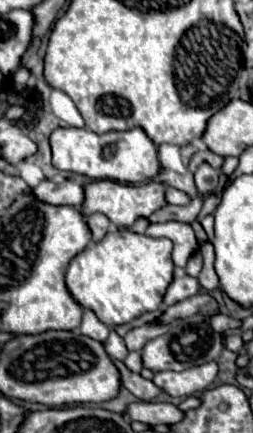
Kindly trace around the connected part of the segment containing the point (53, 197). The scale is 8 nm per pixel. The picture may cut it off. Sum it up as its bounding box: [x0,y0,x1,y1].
[32,181,84,209]

